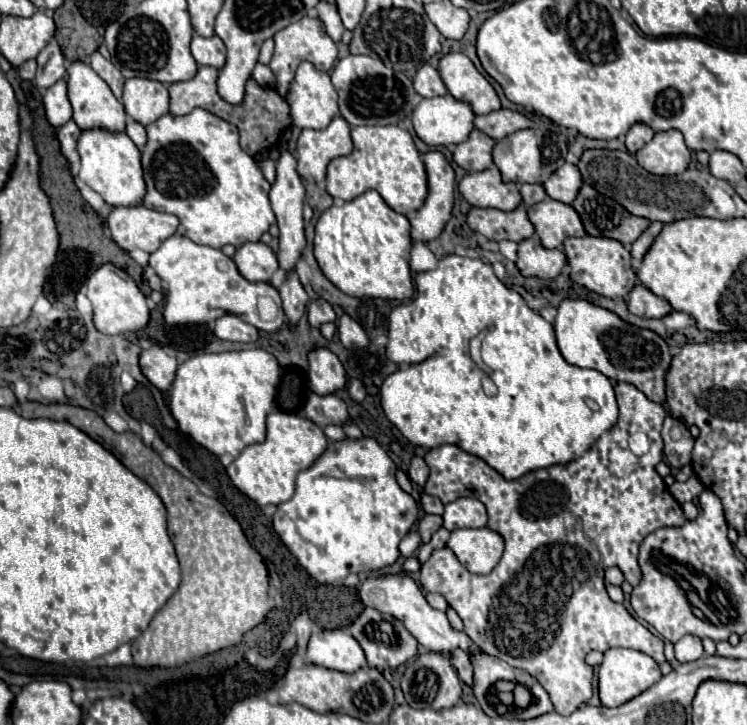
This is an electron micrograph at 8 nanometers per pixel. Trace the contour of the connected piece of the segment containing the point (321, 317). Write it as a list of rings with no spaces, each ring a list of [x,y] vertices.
[[[316,299],[308,305],[308,323],[312,327],[320,327],[324,323],[330,323],[330,321],[336,321],[336,313],[332,309],[332,305],[324,299]]]

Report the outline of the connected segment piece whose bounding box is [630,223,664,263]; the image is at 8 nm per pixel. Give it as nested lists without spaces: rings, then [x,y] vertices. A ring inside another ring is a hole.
[[[652,223],[632,245],[630,245],[630,253],[632,253],[632,257],[634,257],[634,263],[640,263],[642,259],[644,259],[644,255],[646,255],[646,251],[650,249],[650,245],[654,243],[654,239],[658,237],[658,233],[662,231],[662,223]]]

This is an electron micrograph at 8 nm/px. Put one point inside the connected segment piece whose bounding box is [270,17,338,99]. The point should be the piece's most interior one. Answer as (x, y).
(306, 40)

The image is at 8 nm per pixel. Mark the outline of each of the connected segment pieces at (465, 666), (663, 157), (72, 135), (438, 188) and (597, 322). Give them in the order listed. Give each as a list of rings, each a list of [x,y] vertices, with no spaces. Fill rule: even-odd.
[[[456,649],[452,653],[452,665],[458,671],[458,677],[466,683],[472,685],[472,669],[470,669],[470,659],[466,657],[466,653],[462,653],[462,649]]]
[[[678,129],[656,133],[650,143],[646,143],[636,153],[638,163],[654,175],[678,175],[690,165],[690,149]]]
[[[68,121],[66,125],[62,125],[58,129],[58,139],[60,139],[60,145],[62,145],[62,153],[66,153],[66,159],[70,161],[70,169],[74,173],[76,173],[76,167],[80,165],[80,157],[78,157],[78,151],[76,151],[78,137],[80,137],[80,129],[74,121]]]
[[[428,151],[422,155],[428,171],[428,197],[416,211],[412,223],[412,237],[418,241],[430,241],[440,235],[450,219],[454,207],[454,169],[440,151]]]
[[[564,299],[558,305],[554,331],[560,353],[570,365],[596,369],[614,381],[624,381],[638,387],[650,401],[666,403],[664,377],[672,355],[668,343],[658,333],[634,327],[622,321],[616,313],[592,305],[586,299]]]

